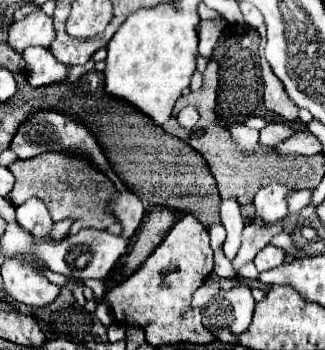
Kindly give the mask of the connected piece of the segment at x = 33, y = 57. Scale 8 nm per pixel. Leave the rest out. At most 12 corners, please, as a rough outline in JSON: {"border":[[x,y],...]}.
{"border":[[45,48],[23,52],[35,88],[69,80],[69,66]]}

